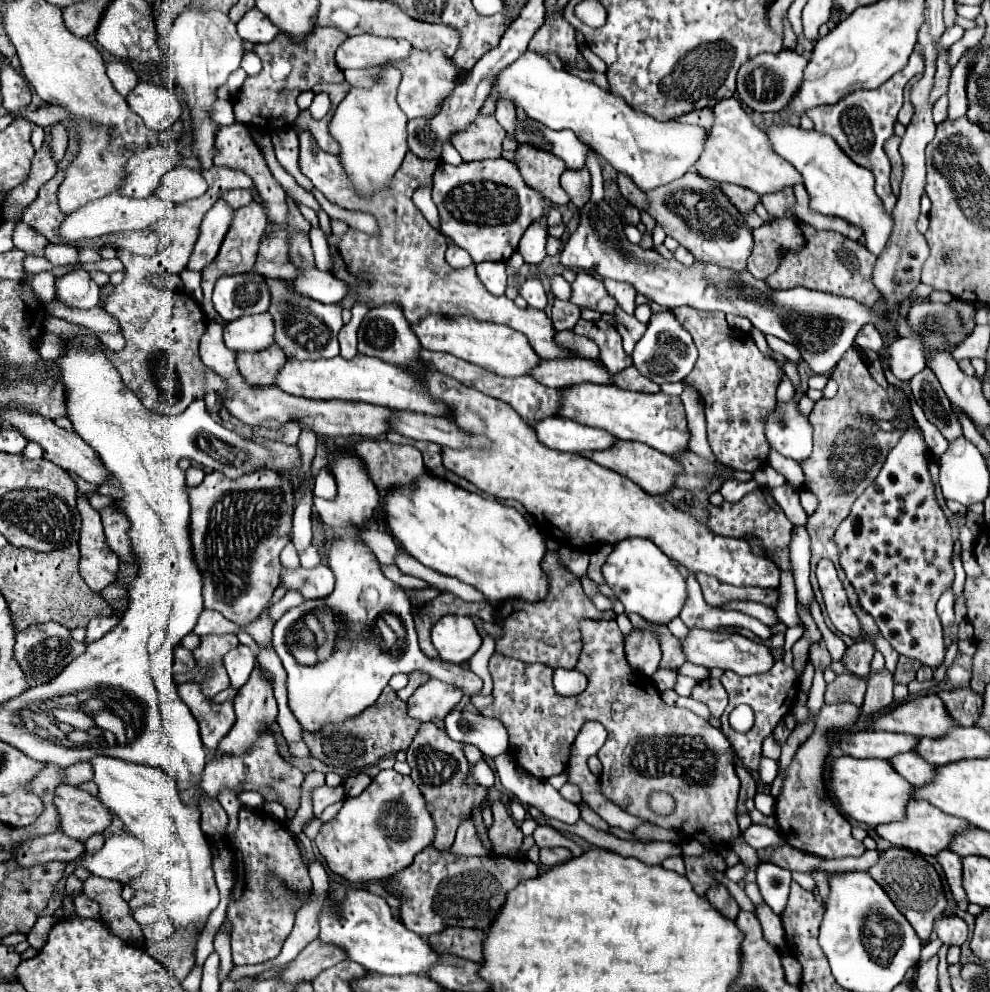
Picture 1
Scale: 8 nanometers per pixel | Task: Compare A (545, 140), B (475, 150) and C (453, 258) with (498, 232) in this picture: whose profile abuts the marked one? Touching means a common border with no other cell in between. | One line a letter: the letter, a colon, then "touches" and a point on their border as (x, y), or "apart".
A: apart
B: touches (481, 159)
C: touches (465, 251)

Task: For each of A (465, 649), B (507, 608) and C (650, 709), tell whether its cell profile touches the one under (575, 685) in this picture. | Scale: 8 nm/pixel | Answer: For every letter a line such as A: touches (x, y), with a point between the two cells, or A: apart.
A: apart
B: touches (564, 667)
C: touches (570, 695)

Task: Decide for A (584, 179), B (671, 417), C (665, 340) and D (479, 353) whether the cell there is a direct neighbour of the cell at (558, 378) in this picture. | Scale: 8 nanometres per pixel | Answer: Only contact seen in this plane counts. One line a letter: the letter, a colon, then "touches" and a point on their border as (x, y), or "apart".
A: apart
B: touches (588, 382)
C: apart
D: touches (536, 367)

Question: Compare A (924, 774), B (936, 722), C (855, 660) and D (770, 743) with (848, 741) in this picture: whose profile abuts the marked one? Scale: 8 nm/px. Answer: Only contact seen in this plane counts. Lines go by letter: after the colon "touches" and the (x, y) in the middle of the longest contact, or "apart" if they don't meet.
A: touches (902, 753)
B: touches (896, 732)
C: apart
D: apart

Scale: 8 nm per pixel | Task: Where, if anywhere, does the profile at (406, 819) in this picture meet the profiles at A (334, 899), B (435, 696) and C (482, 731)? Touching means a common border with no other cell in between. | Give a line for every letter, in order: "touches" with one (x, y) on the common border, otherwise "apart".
A: touches (357, 885)
B: apart
C: apart

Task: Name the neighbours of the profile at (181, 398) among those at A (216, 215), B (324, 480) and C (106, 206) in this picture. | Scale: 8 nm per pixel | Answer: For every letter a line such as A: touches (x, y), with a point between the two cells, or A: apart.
A: touches (199, 232)
B: apart
C: touches (164, 217)

